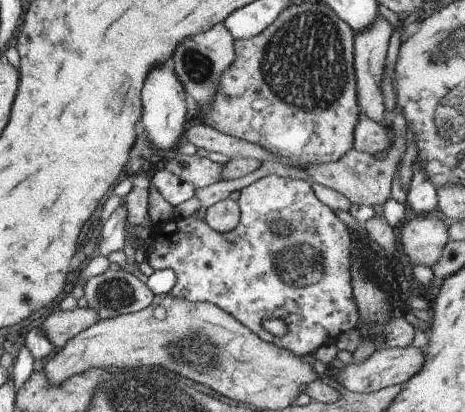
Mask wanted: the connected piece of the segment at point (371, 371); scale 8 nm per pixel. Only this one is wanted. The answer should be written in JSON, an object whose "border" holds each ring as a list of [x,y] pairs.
{"border":[[[412,345],[402,348],[385,347],[382,349],[376,349],[368,360],[356,364],[356,362],[350,362],[350,364],[344,366],[336,376],[334,380],[338,380],[341,389],[348,390],[356,393],[372,393],[382,388],[388,388],[388,386],[394,386],[408,382],[414,374],[418,374],[419,370],[422,370],[426,362],[424,358],[424,347],[418,348]]]}

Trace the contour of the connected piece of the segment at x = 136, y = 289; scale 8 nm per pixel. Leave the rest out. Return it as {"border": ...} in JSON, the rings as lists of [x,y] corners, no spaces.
{"border":[[[108,269],[104,274],[90,277],[83,289],[88,307],[104,320],[140,311],[150,306],[154,298],[146,283],[124,269]]]}

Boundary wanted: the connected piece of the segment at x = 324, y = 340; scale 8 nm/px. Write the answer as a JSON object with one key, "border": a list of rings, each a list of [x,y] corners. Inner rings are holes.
{"border":[[[271,174],[242,188],[237,203],[239,204],[241,212],[240,222],[234,230],[227,233],[218,233],[212,230],[212,228],[208,226],[206,220],[204,218],[200,219],[195,213],[187,218],[172,218],[170,221],[161,222],[154,227],[152,234],[153,243],[149,243],[149,247],[152,248],[152,250],[150,250],[150,254],[148,254],[147,262],[155,271],[170,269],[176,272],[176,286],[172,288],[170,293],[176,298],[183,298],[192,302],[212,303],[216,306],[220,306],[222,310],[231,314],[238,322],[241,322],[247,329],[250,329],[254,334],[262,338],[262,340],[285,348],[294,354],[294,356],[298,356],[298,358],[312,354],[312,352],[317,351],[321,346],[334,342],[340,334],[356,329],[359,321],[359,314],[351,285],[351,231],[345,226],[340,218],[336,216],[336,213],[332,209],[326,204],[323,204],[316,197],[314,190],[310,187],[310,183],[302,179],[284,178]],[[280,220],[288,224],[290,234],[286,234],[286,236],[276,234],[276,228],[280,226],[280,224],[278,224]],[[268,318],[282,319],[284,324],[286,324],[286,334],[282,337],[278,337],[267,332],[263,328],[262,322]]]}

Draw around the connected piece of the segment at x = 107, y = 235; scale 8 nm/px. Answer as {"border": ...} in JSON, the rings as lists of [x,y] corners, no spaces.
{"border":[[[125,204],[116,208],[112,215],[106,219],[101,236],[96,248],[97,253],[109,256],[112,252],[124,250],[127,221],[127,210]]]}

